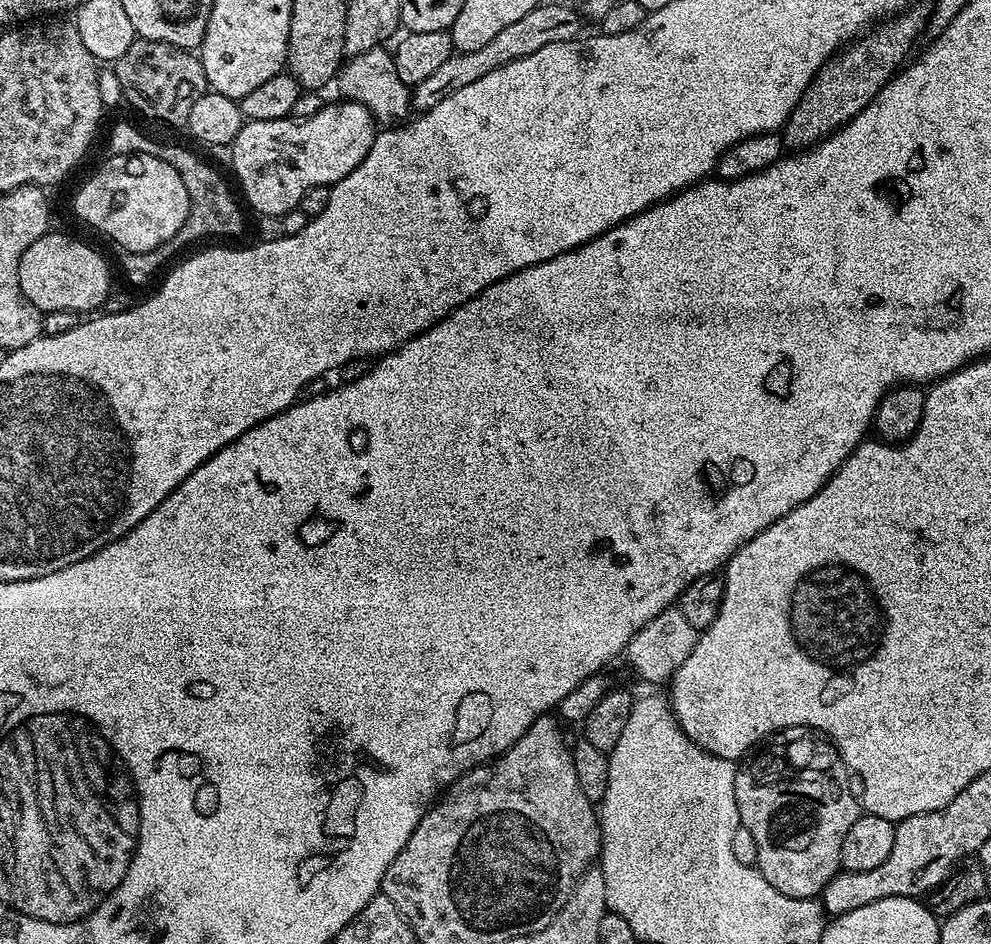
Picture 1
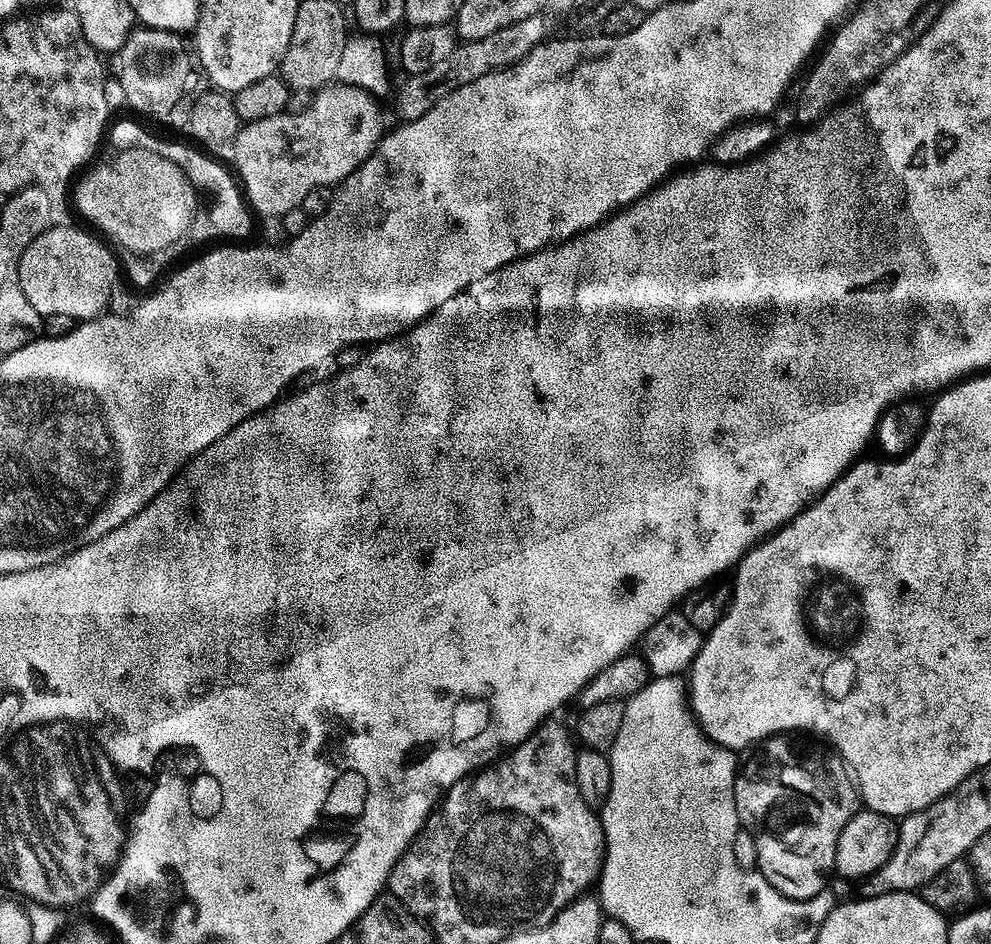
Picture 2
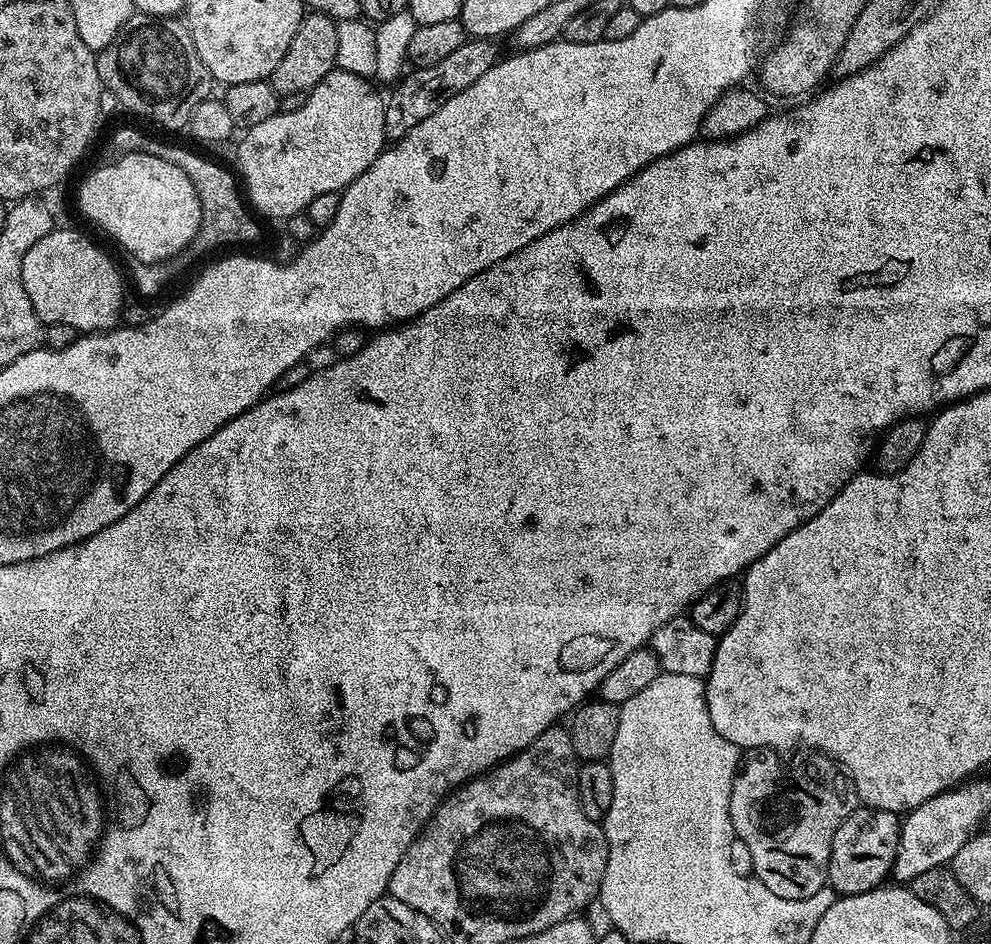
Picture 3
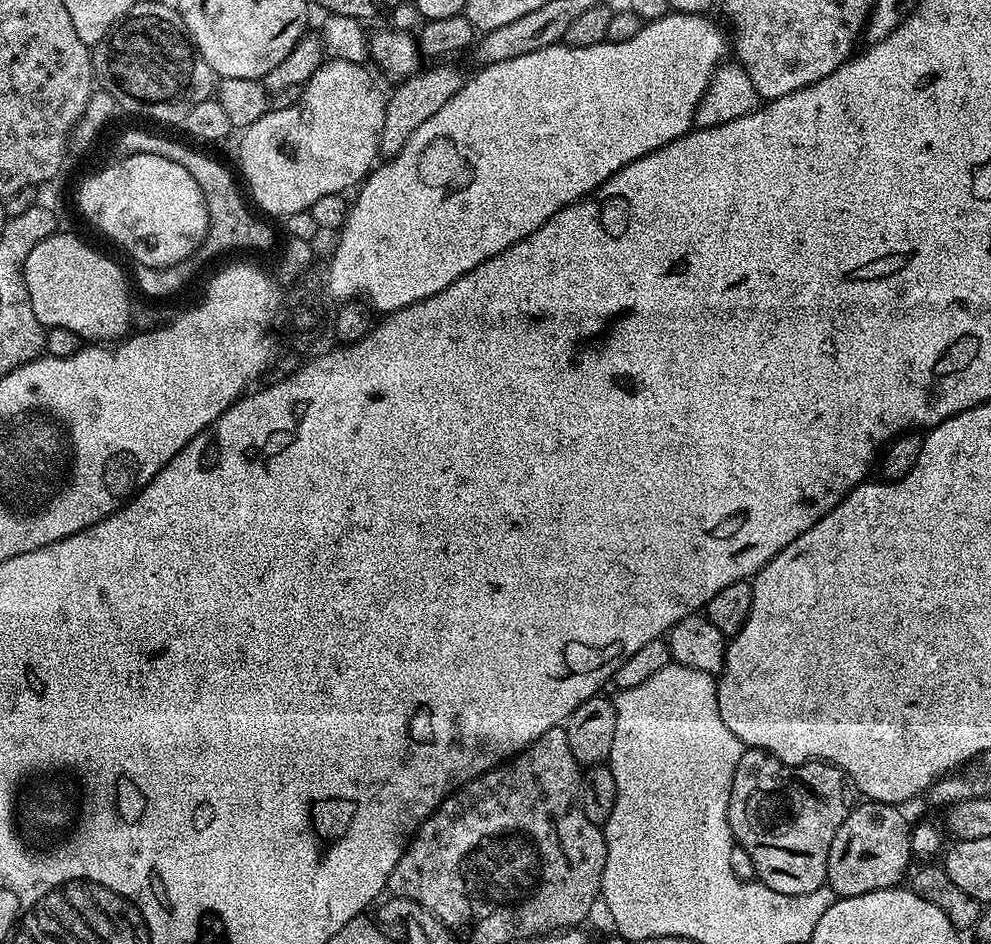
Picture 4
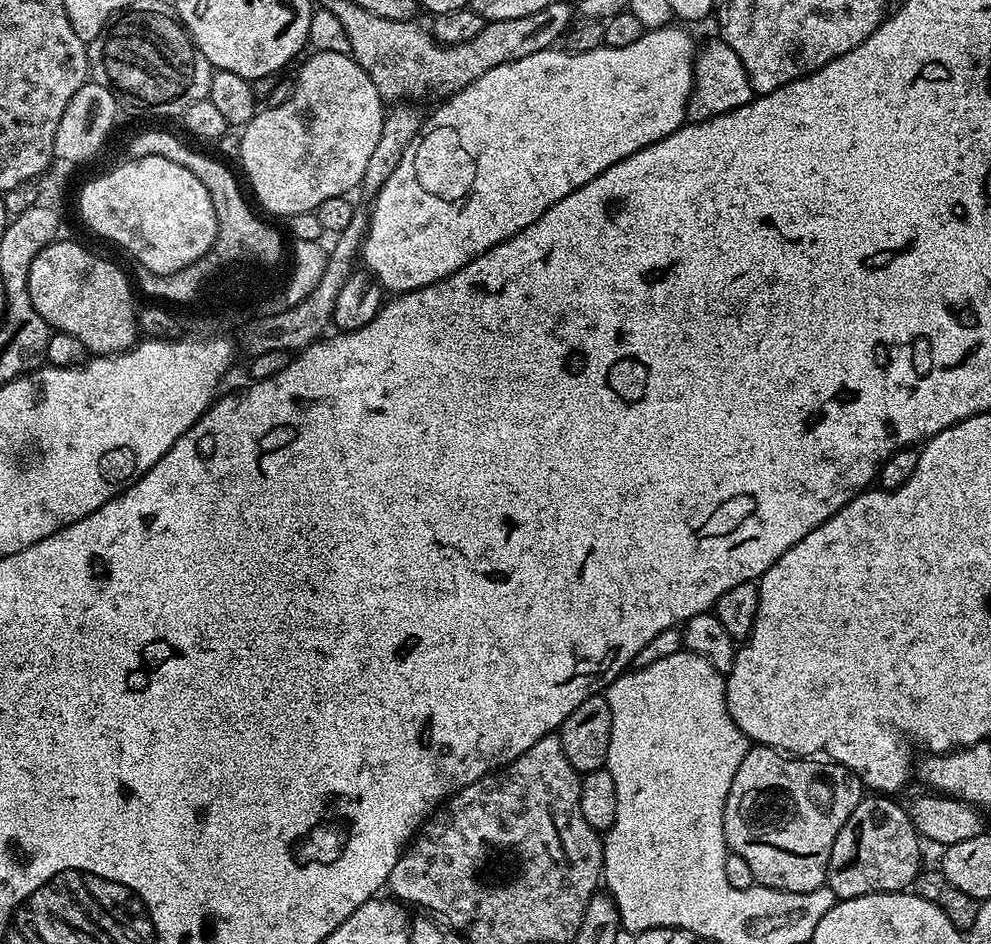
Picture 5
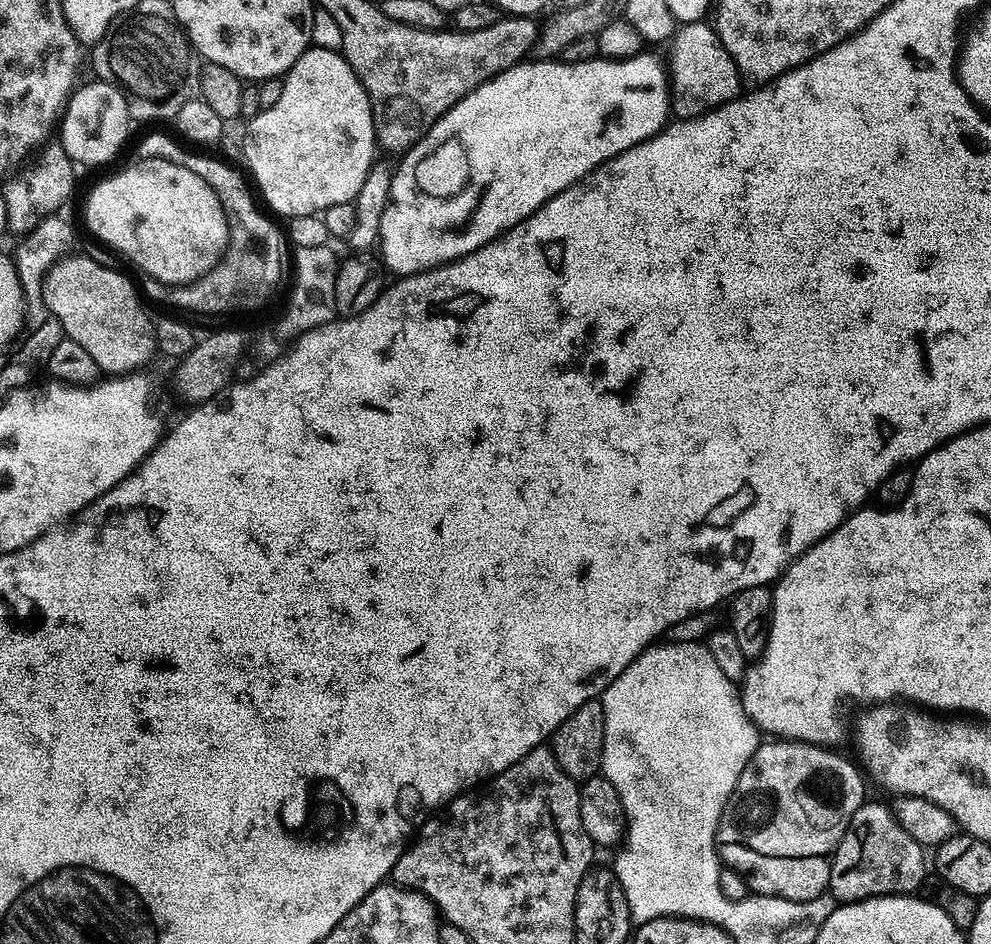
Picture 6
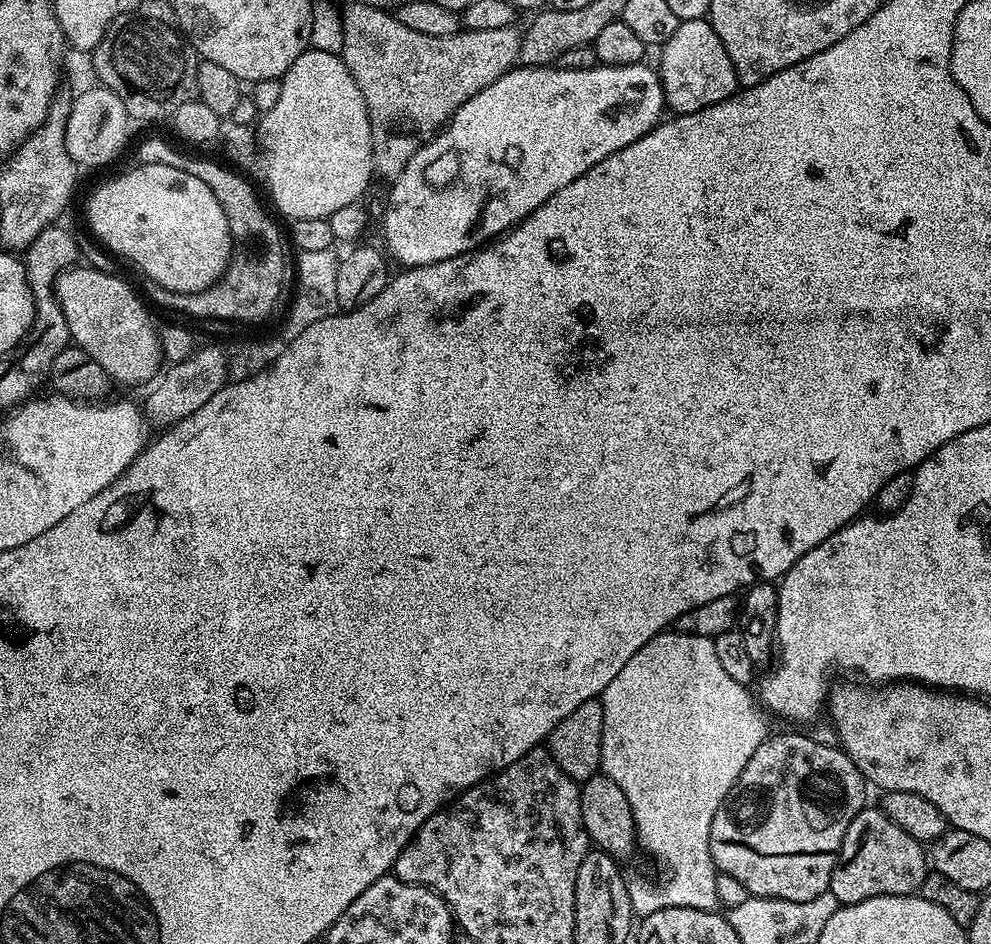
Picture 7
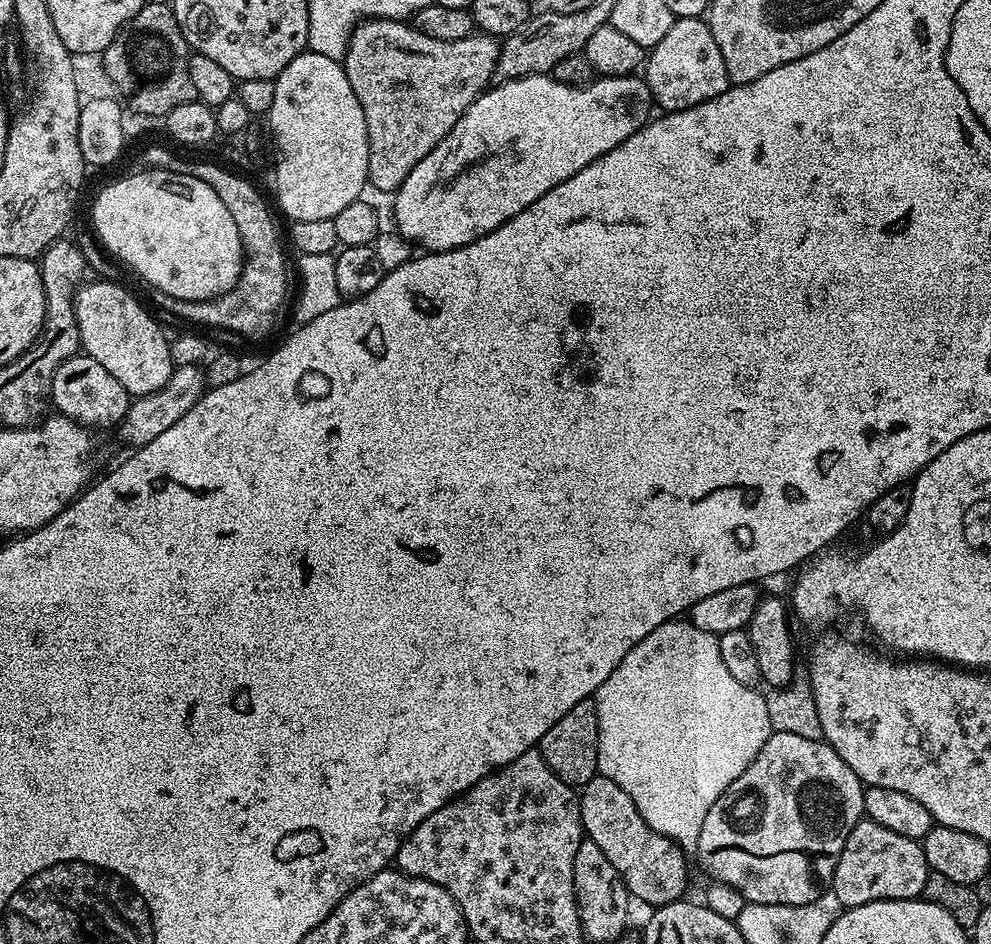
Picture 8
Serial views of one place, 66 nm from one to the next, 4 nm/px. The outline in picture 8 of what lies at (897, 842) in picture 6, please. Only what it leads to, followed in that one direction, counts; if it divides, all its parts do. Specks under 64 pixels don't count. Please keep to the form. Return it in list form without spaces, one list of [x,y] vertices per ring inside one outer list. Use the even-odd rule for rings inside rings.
[[[861,818],[842,846],[830,891],[844,908],[879,900],[914,900],[923,893],[929,871],[921,841],[902,838],[886,826],[878,826],[878,822]]]

